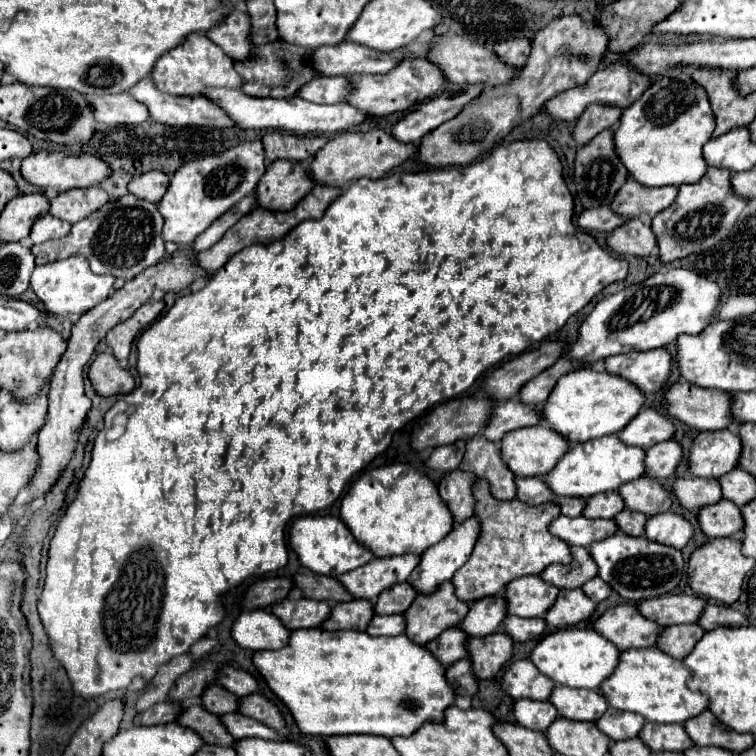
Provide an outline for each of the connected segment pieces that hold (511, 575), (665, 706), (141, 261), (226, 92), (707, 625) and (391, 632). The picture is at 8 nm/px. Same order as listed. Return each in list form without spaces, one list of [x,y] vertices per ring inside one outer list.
[[[476,480],[476,516],[482,522],[480,538],[470,554],[468,562],[454,574],[452,582],[456,586],[456,596],[464,602],[476,602],[484,596],[494,596],[520,576],[540,574],[546,566],[560,562],[570,564],[570,546],[552,536],[548,526],[560,516],[560,506],[554,502],[544,502],[538,506],[528,506],[520,500],[502,502],[490,494],[490,484],[486,480]]]
[[[630,648],[624,650],[620,656],[620,664],[616,672],[604,680],[602,694],[608,700],[608,704],[616,710],[628,710],[642,714],[648,722],[683,725],[686,720],[698,716],[708,708],[708,696],[702,692],[692,692],[686,686],[686,680],[690,678],[688,666],[684,666],[682,660],[676,660],[662,652],[660,648]]]
[[[126,194],[114,202],[104,204],[98,212],[90,214],[88,218],[72,224],[68,236],[36,244],[32,246],[32,252],[36,256],[36,264],[50,264],[54,260],[62,260],[82,252],[88,258],[92,272],[114,274],[116,278],[132,280],[146,268],[156,266],[160,260],[164,260],[164,242],[160,238],[162,222],[164,220],[156,204]]]
[[[210,88],[206,92],[208,98],[212,98],[232,120],[236,120],[236,126],[240,128],[276,128],[286,130],[292,134],[312,134],[312,132],[342,132],[350,126],[358,126],[366,122],[372,114],[360,112],[360,108],[350,108],[348,102],[342,104],[312,104],[308,100],[296,98],[252,98],[246,96],[242,90],[230,90],[230,88]]]
[[[708,604],[704,614],[700,616],[698,624],[704,630],[714,630],[718,626],[748,626],[748,618],[738,612],[732,610],[730,606],[722,606],[722,604]]]
[[[376,614],[366,632],[370,636],[398,636],[404,630],[406,630],[404,614],[390,614],[390,616],[378,616]]]

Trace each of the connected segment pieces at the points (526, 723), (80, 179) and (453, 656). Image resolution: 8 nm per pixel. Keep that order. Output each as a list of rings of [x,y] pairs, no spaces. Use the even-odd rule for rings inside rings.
[[[522,698],[522,700],[516,700],[514,704],[514,716],[520,726],[544,732],[558,718],[558,712],[556,708],[552,708],[550,702]]]
[[[34,152],[32,156],[22,160],[22,176],[30,182],[36,184],[40,188],[56,188],[60,192],[70,190],[70,188],[88,188],[88,186],[96,186],[102,180],[106,180],[112,174],[110,166],[92,156],[92,154],[64,154],[64,152]]]
[[[456,626],[456,628],[448,628],[446,632],[442,632],[442,636],[430,640],[426,644],[426,648],[444,664],[450,666],[452,662],[468,656],[466,652],[466,642],[468,642],[468,634]]]

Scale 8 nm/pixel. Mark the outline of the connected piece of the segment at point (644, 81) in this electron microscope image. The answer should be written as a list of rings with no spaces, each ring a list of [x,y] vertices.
[[[614,64],[612,68],[604,68],[604,70],[596,70],[594,76],[590,76],[590,80],[582,86],[570,88],[560,92],[558,96],[554,96],[552,100],[546,102],[544,110],[550,118],[554,120],[564,120],[564,122],[572,122],[578,120],[580,114],[584,112],[584,108],[588,104],[608,104],[608,106],[618,106],[618,108],[628,108],[634,100],[638,100],[642,96],[642,92],[650,86],[650,78],[632,72],[630,68],[624,68],[624,64]]]

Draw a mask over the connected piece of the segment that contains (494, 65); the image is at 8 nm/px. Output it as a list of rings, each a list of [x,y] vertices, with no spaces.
[[[436,36],[436,44],[432,44],[432,52],[428,52],[426,58],[436,62],[442,68],[446,80],[454,82],[454,84],[500,86],[500,84],[508,84],[518,74],[518,68],[504,64],[502,60],[498,60],[498,56],[492,50],[488,50],[464,36]]]

